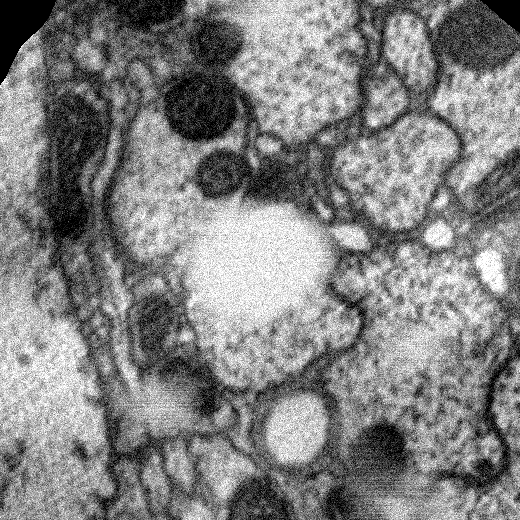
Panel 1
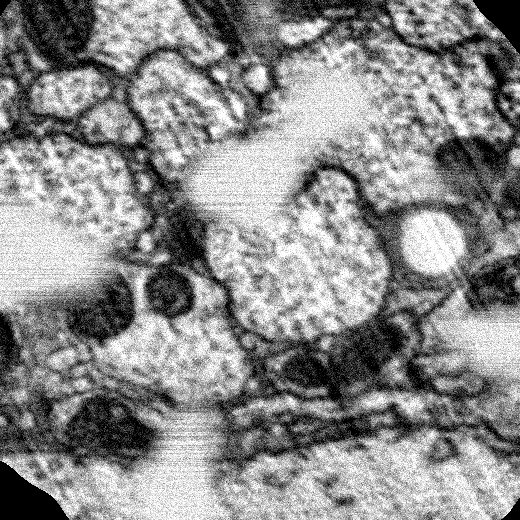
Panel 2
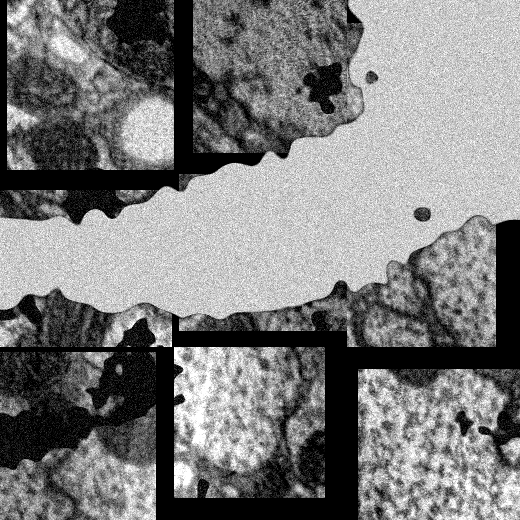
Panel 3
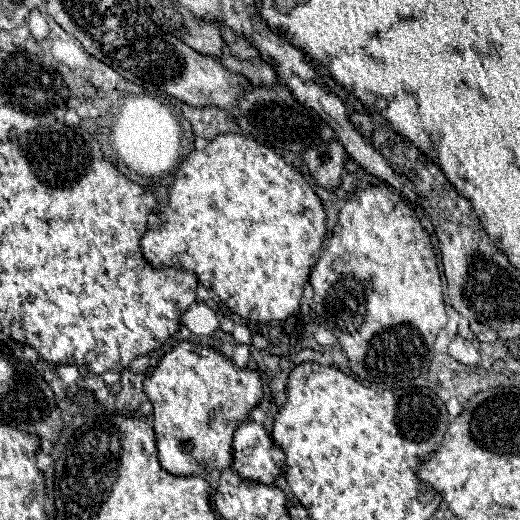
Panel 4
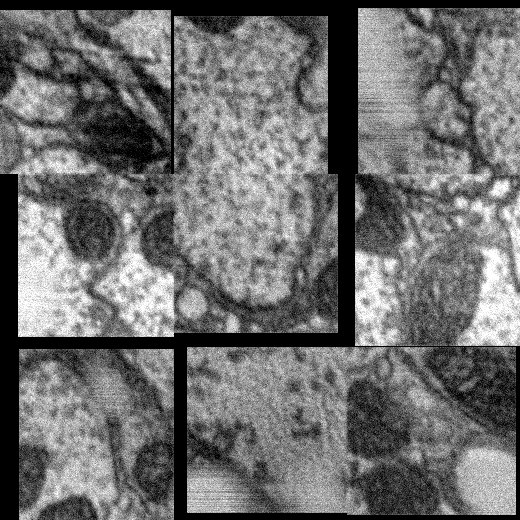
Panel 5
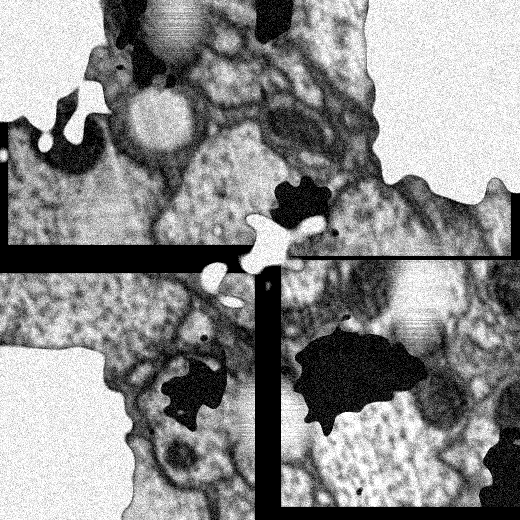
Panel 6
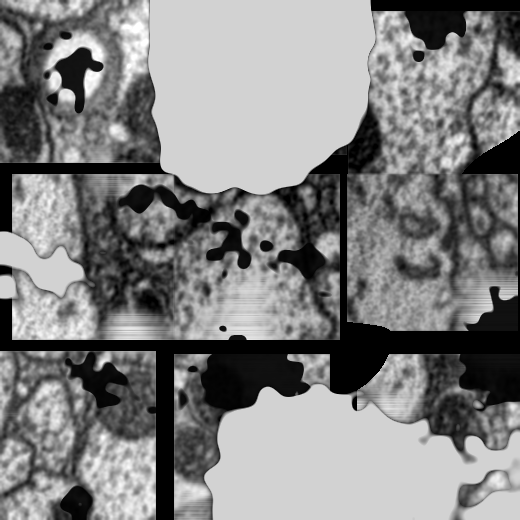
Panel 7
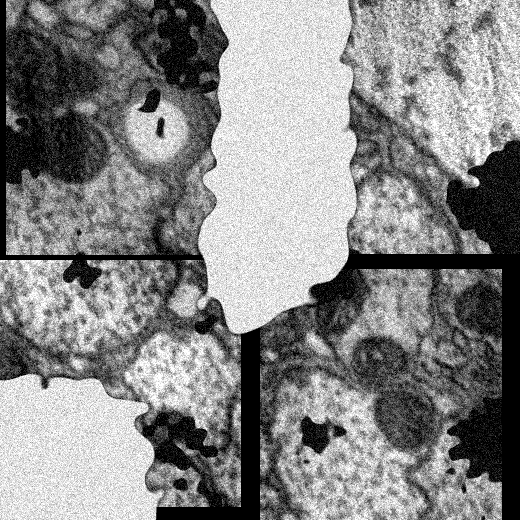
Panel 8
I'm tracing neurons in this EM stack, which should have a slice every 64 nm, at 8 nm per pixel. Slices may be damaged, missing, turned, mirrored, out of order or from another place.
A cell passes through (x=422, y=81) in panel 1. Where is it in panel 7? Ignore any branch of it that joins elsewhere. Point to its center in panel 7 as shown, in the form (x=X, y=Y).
(x=48, y=408)

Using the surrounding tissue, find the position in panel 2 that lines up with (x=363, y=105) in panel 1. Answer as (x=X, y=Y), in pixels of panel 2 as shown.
(x=117, y=141)

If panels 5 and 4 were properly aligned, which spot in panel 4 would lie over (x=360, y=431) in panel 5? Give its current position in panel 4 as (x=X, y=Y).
(x=17, y=90)

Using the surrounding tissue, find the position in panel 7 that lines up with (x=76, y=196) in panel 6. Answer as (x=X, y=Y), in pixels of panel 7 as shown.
(x=376, y=83)

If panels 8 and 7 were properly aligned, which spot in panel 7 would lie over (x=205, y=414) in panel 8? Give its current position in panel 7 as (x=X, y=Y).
(x=31, y=504)

